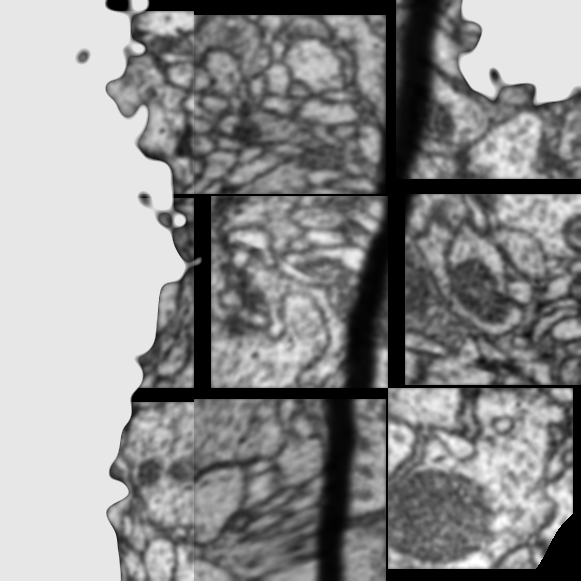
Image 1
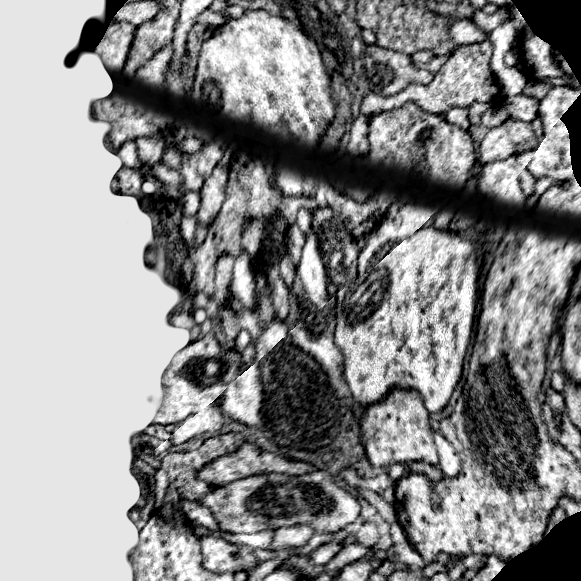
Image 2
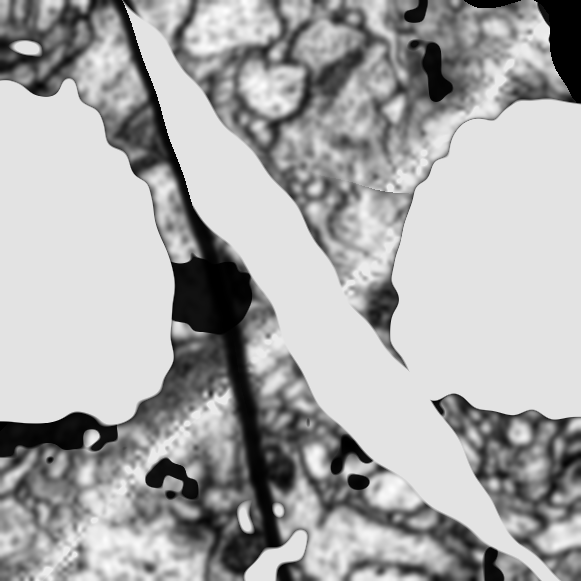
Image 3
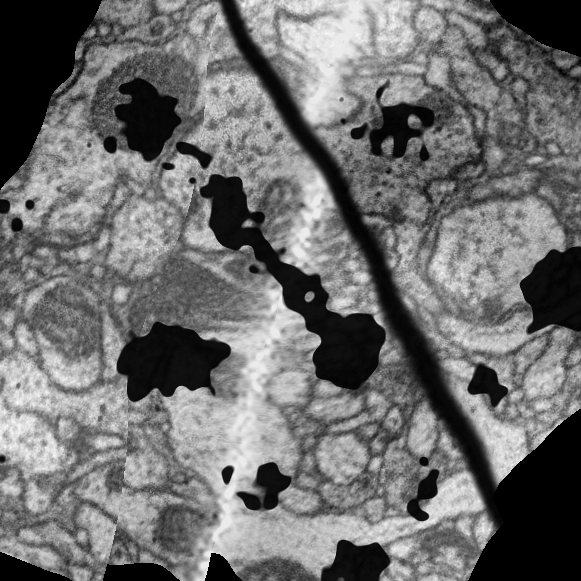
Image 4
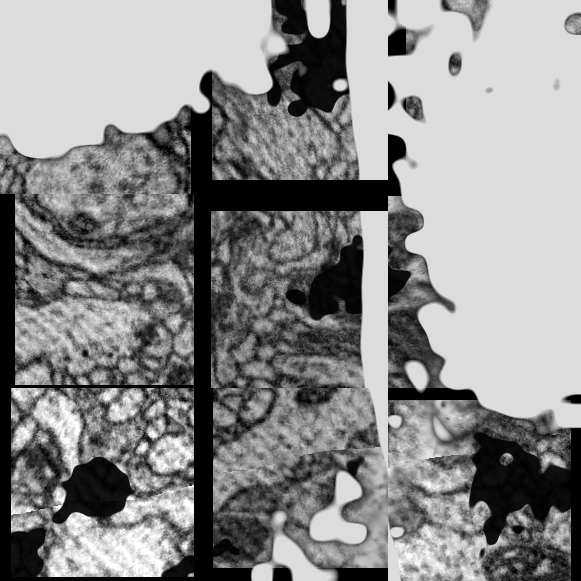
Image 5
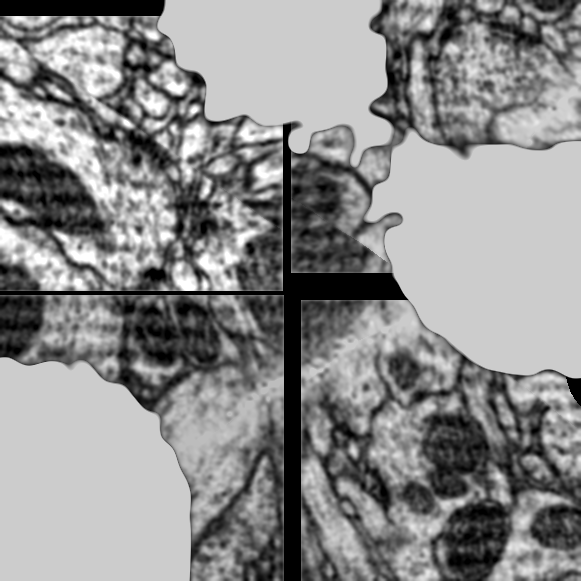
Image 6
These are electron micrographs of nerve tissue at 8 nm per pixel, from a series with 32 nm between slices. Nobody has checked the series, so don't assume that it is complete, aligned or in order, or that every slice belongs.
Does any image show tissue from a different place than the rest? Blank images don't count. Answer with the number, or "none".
6

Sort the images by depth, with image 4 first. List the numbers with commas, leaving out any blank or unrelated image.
4, 5, 1, 2, 3

